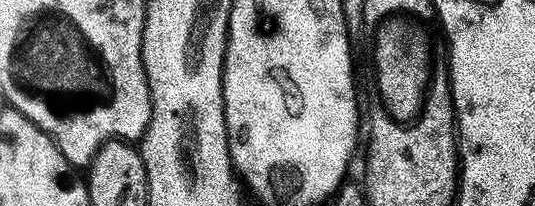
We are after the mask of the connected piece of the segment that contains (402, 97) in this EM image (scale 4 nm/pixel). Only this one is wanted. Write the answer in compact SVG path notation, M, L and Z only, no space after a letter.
M402 16L387 17L379 23L374 46L376 86L380 98L392 118L400 122L412 122L420 114L428 98L430 82L430 44L427 36Z

